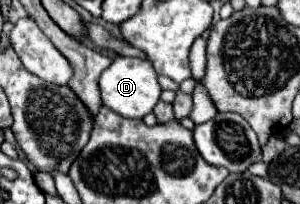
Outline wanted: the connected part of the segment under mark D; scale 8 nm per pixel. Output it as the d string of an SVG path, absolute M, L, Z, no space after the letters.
M117 56L113 60L113 64L107 70L103 70L103 74L99 78L99 88L101 88L101 96L103 96L103 106L115 110L117 114L121 114L125 118L147 116L155 108L155 104L159 102L159 96L161 96L157 72L155 72L153 64L143 58Z

